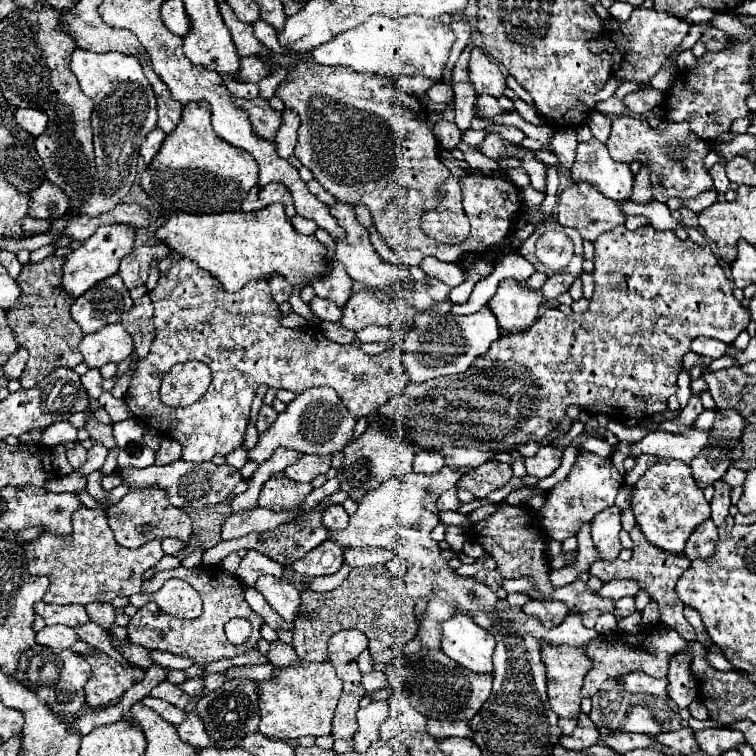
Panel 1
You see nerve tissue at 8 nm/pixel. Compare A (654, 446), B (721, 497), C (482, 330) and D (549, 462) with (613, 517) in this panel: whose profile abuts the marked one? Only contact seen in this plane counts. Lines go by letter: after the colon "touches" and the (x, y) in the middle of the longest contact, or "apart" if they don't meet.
A: apart
B: apart
C: apart
D: apart

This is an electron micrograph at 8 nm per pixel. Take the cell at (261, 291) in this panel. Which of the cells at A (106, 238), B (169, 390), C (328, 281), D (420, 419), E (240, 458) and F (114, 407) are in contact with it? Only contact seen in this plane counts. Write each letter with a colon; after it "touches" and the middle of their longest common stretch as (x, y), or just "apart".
A: apart
B: touches (169, 371)
C: apart
D: touches (391, 399)
E: touches (234, 450)
F: touches (127, 407)

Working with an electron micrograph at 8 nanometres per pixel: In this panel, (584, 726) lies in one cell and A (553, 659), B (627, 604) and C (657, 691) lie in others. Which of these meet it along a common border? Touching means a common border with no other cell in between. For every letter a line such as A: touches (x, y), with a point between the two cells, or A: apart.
A: touches (575, 727)
B: apart
C: touches (593, 723)

